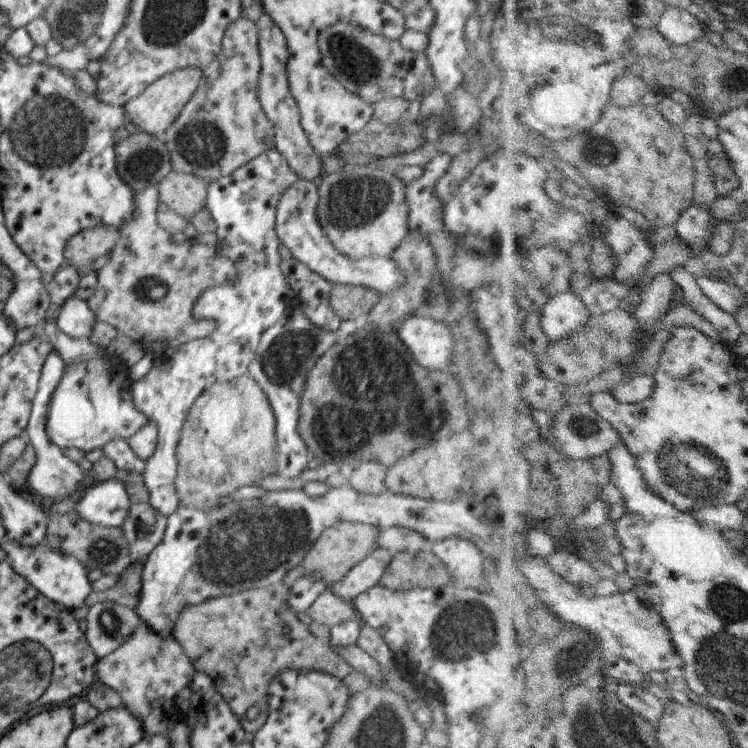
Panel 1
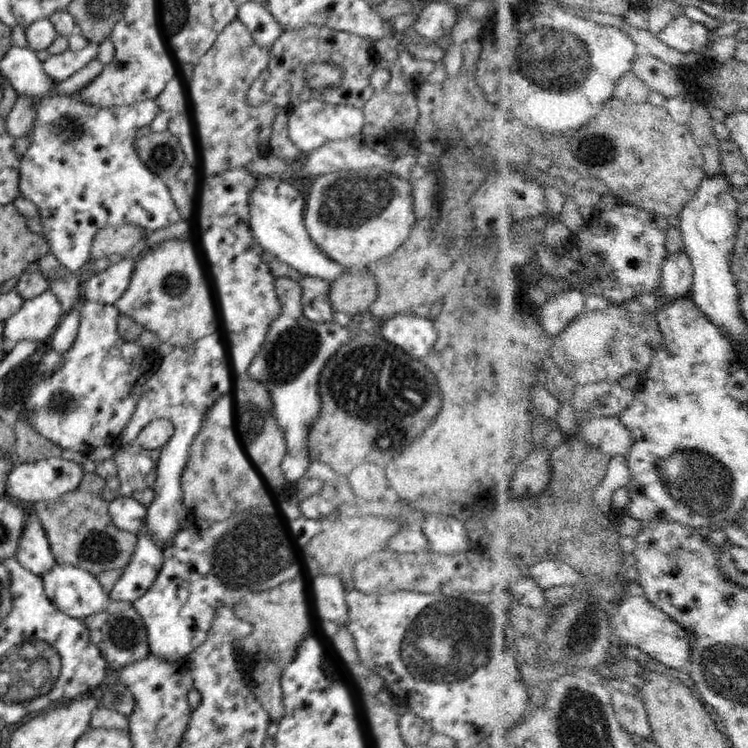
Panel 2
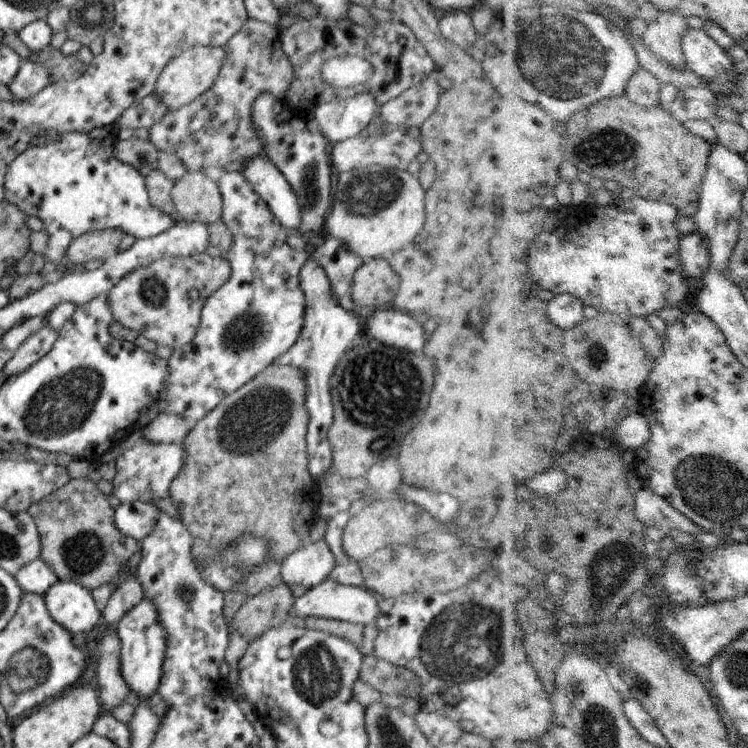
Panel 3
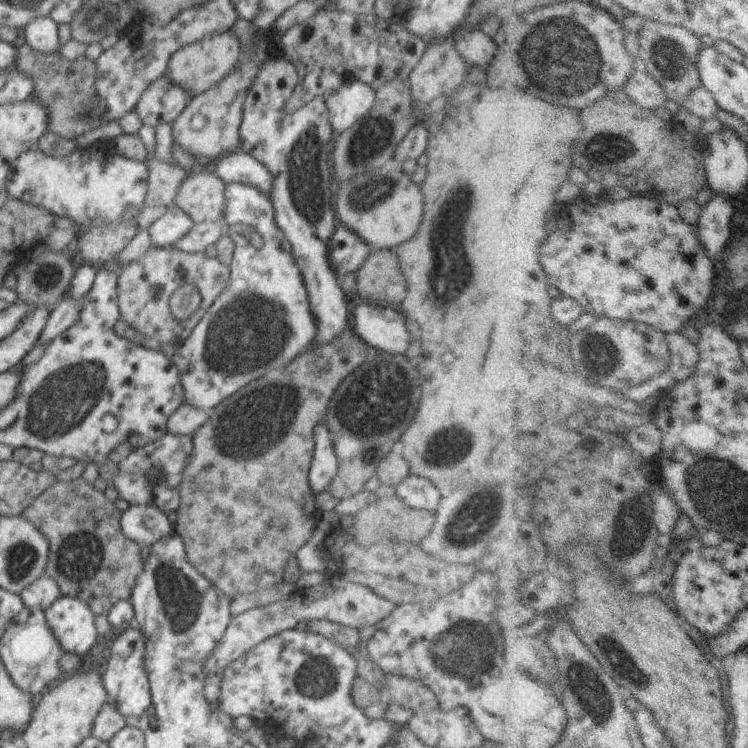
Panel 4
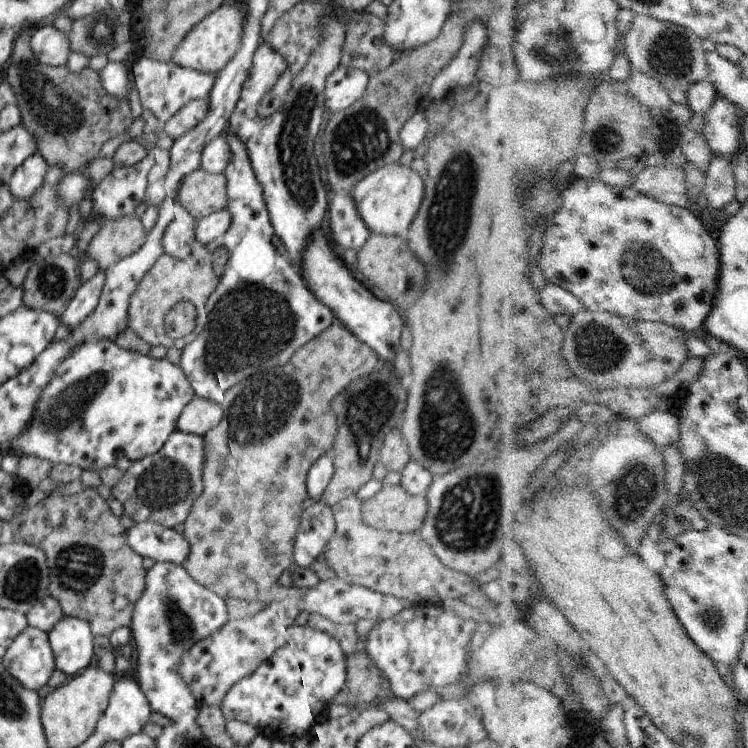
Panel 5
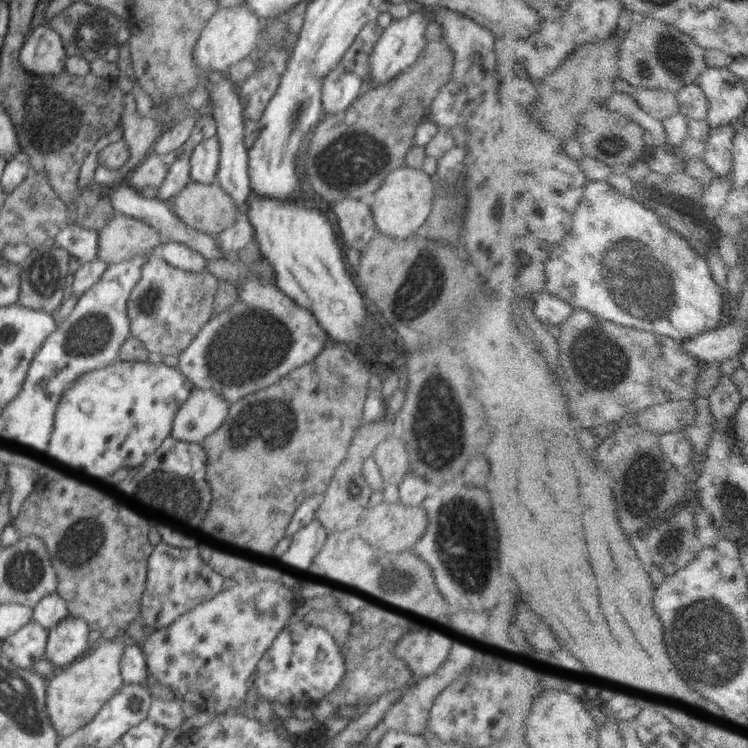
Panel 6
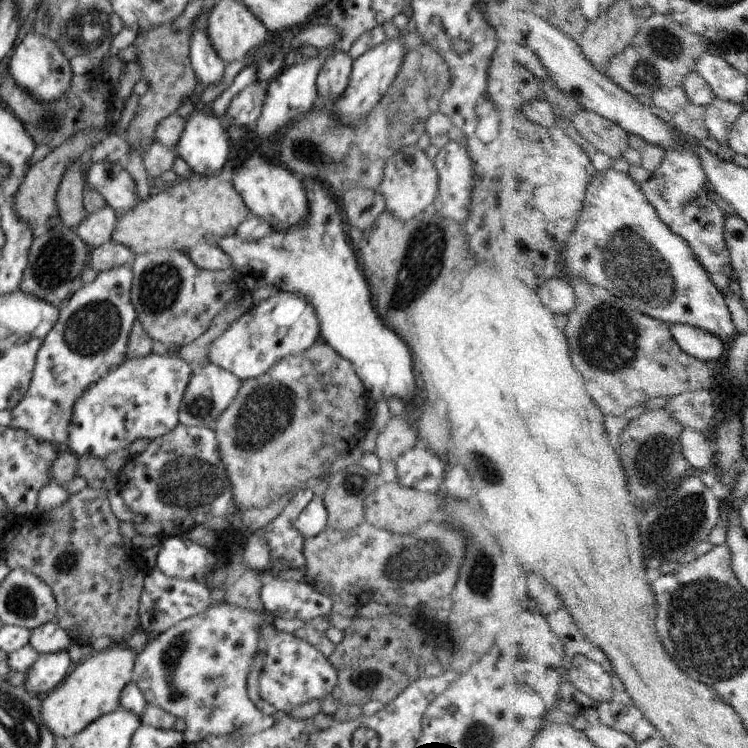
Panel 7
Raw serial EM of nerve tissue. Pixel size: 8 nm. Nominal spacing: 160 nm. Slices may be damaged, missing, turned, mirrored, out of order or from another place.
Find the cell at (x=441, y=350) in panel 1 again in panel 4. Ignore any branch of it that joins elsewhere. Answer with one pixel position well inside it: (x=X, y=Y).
(x=383, y=329)

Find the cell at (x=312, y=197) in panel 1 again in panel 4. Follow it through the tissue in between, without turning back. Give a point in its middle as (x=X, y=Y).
(x=236, y=168)

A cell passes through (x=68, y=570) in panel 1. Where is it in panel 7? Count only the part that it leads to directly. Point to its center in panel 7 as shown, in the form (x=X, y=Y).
(x=51, y=669)

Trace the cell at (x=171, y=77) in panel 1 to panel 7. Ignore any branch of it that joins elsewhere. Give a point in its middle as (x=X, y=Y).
(x=234, y=30)

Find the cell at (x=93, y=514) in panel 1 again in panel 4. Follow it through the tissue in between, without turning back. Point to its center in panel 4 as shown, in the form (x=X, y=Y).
(x=145, y=524)

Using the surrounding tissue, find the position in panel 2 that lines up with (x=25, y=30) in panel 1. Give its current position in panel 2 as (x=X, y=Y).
(x=37, y=27)

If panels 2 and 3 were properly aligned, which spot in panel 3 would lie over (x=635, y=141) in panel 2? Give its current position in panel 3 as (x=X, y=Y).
(x=639, y=140)

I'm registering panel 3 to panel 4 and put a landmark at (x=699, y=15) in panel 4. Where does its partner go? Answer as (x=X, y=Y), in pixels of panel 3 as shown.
(x=699, y=15)

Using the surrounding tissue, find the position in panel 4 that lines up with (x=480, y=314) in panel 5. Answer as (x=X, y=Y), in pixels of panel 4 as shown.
(x=482, y=321)

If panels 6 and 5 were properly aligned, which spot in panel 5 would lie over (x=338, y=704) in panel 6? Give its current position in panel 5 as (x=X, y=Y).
(x=333, y=706)

